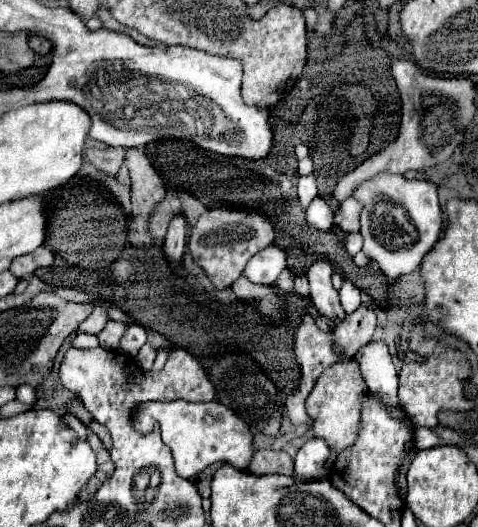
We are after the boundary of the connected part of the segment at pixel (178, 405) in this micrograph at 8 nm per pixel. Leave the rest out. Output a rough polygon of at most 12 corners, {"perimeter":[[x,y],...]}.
{"perimeter":[[148,402],[134,428],[156,426],[178,474],[214,462],[248,470],[250,426],[220,402]]}

